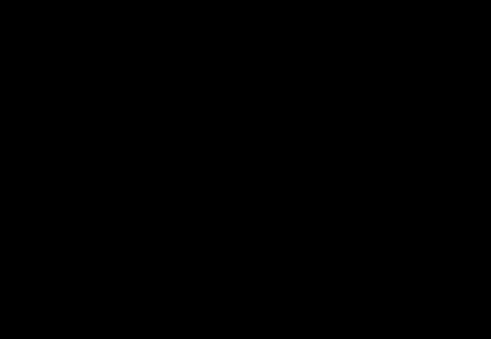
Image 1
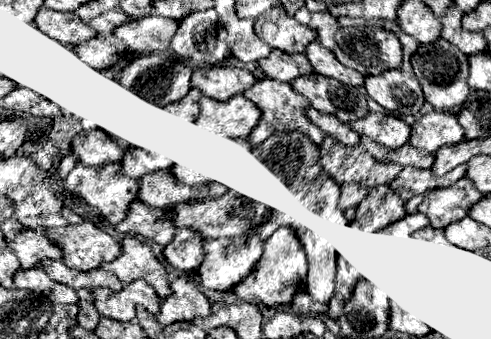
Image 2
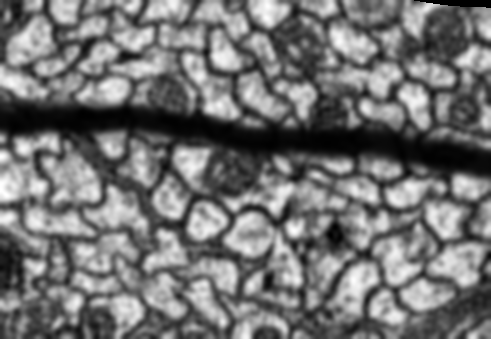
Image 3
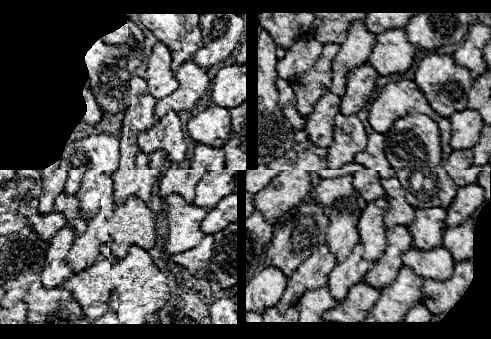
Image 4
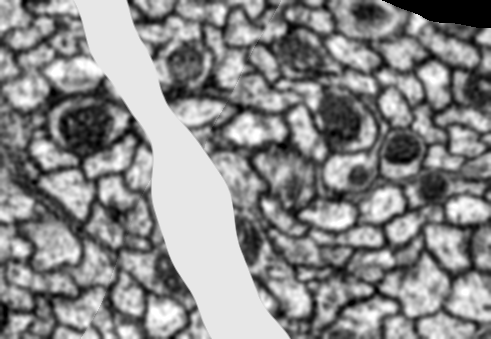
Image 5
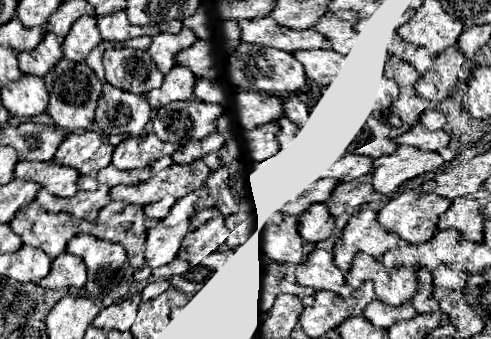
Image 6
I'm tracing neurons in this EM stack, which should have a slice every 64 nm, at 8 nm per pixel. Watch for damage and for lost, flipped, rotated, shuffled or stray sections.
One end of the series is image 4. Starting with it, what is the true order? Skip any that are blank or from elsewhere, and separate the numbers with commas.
4, 3, 5, 2, 6

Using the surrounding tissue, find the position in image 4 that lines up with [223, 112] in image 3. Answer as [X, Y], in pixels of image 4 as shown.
[334, 187]

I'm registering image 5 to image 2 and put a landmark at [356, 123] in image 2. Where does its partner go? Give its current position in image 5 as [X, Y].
[299, 217]

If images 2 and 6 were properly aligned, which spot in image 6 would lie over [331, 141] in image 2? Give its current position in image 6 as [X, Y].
[198, 162]

